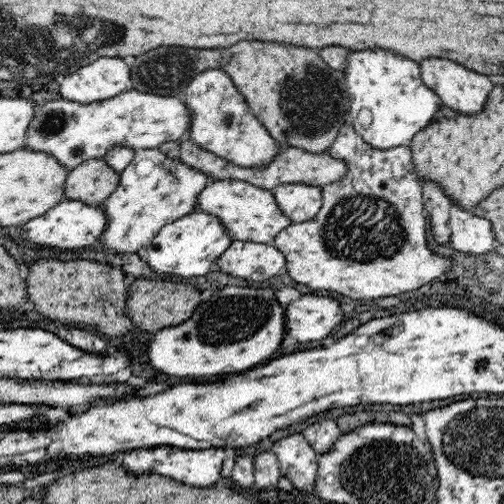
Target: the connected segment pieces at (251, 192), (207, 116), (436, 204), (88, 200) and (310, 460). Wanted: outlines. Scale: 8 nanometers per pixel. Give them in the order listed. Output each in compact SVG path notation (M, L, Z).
M238 180L212 181L196 199L194 211L220 219L232 241L257 242L270 245L272 238L290 226L290 219L278 209L273 192Z
M222 68L198 74L181 99L191 115L191 126L179 142L192 142L225 160L250 168L268 164L280 147L248 108L244 95L234 86Z
M422 182L423 204L429 212L428 227L438 246L450 245L449 212L452 206L448 196L432 182Z
M104 159L88 160L67 173L65 199L78 200L88 206L98 207L114 193L120 181L120 174L106 165Z
M302 433L278 440L270 450L278 457L281 476L290 479L294 489L315 488L319 459Z

